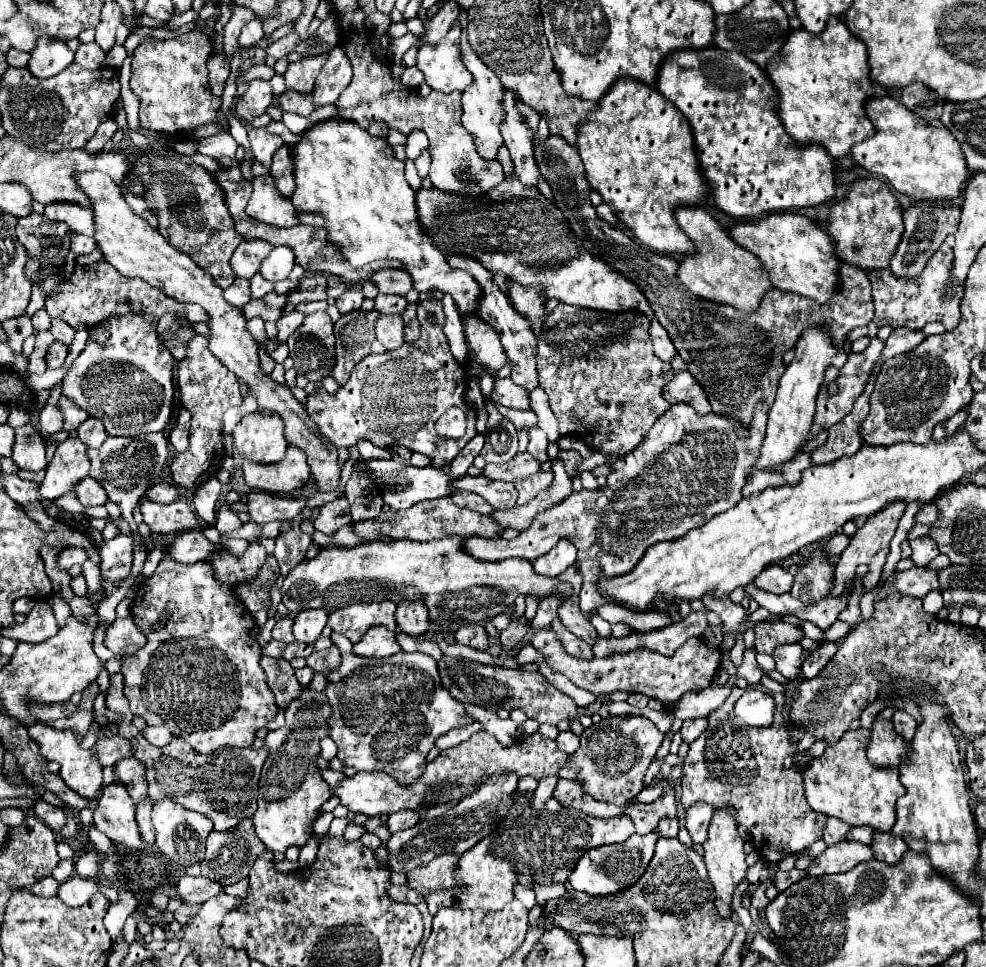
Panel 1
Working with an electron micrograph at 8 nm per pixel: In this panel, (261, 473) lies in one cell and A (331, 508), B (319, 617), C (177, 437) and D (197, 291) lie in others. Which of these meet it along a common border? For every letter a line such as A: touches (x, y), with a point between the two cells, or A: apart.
A: apart
B: apart
C: apart
D: touches (305, 456)

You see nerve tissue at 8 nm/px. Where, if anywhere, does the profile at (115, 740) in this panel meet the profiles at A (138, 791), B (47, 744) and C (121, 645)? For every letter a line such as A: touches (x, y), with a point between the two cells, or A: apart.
A: touches (122, 759)
B: touches (98, 758)
C: apart

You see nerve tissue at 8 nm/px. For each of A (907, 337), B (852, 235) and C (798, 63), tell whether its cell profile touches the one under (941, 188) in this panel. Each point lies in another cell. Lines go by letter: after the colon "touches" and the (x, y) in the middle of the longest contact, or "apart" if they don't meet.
A: apart
B: touches (884, 180)
C: touches (871, 122)

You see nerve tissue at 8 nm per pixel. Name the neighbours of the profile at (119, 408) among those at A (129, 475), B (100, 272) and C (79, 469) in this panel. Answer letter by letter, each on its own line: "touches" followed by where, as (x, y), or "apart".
A: touches (135, 436)
B: touches (134, 311)
C: apart

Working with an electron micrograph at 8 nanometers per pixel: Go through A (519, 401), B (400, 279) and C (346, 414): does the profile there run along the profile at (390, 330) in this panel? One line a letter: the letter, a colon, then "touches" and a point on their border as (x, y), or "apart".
A: apart
B: apart
C: touches (396, 349)

